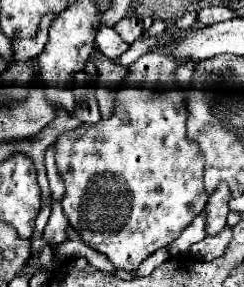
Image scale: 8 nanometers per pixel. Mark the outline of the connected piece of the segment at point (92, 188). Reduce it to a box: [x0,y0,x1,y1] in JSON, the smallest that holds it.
[55,53,207,271]

